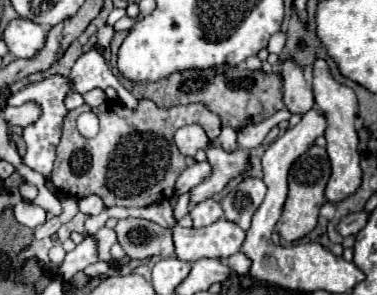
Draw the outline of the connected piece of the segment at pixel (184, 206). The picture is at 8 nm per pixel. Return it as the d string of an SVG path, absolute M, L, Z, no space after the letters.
M187 192L179 196L178 205L176 205L176 209L173 209L174 219L178 222L182 217L188 215L190 211L190 193Z

